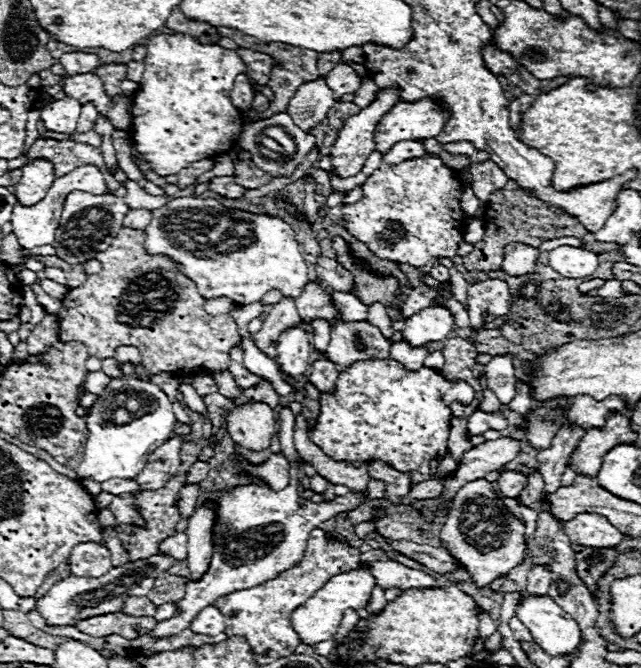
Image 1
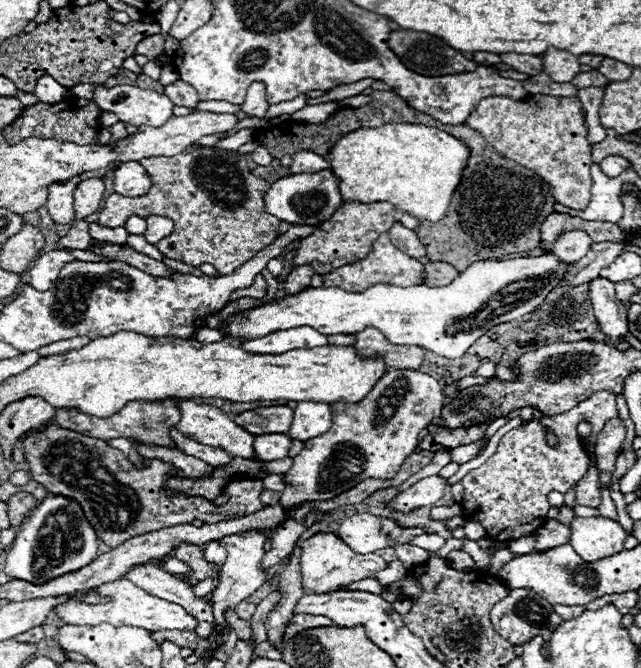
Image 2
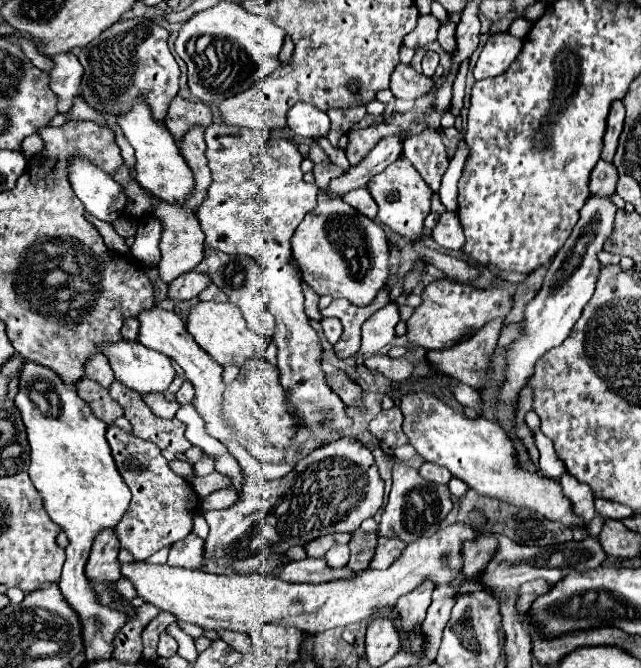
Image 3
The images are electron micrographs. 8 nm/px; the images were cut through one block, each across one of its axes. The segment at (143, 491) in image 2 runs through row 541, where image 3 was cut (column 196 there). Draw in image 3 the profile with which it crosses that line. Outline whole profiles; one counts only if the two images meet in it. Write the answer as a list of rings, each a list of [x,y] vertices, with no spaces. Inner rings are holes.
[[[176,96],[170,104],[170,110],[164,118],[166,128],[170,130],[170,134],[174,136],[174,140],[182,140],[182,136],[186,134],[186,130],[200,126],[200,128],[208,128],[214,124],[214,114],[210,104],[206,102],[190,102],[182,96]]]

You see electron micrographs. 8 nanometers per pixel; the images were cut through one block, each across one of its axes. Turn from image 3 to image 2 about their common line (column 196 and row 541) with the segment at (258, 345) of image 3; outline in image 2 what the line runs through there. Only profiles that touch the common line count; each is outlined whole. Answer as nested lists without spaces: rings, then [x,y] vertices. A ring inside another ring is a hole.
[[[318,532],[312,538],[304,540],[300,564],[302,564],[302,584],[304,584],[304,588],[312,590],[314,594],[334,592],[340,586],[358,582],[362,578],[370,578],[388,566],[388,562],[378,554],[356,554],[334,532]]]

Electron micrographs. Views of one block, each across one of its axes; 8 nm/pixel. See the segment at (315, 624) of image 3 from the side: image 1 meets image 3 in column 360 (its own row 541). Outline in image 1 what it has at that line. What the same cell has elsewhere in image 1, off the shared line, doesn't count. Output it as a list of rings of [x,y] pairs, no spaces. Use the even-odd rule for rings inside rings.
[[[578,514],[564,524],[564,532],[572,544],[590,548],[616,548],[624,540],[624,534],[600,514]]]

